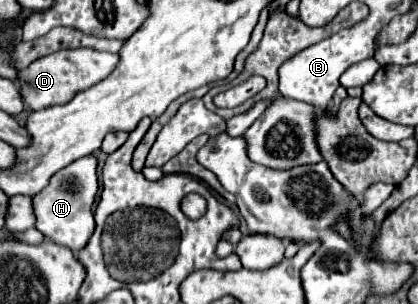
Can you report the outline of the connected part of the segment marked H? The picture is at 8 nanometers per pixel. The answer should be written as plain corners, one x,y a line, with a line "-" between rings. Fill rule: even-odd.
93,155
81,157
71,165
63,167
49,179
45,191
33,195
33,213
35,213
35,229
39,229
47,239
57,245
65,245
71,251
79,251
87,245
89,237
93,235
95,221
93,221
93,203
99,193
97,183
97,159

